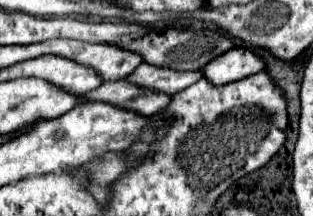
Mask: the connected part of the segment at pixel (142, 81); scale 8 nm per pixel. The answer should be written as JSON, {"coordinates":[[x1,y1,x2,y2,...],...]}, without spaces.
{"coordinates":[[140,64,128,78,126,82,136,84,140,88,148,88,152,92,162,92,162,94,176,94,190,84,200,80,200,70,188,72,188,74,176,74,174,70,160,70,154,66,144,66]]}

